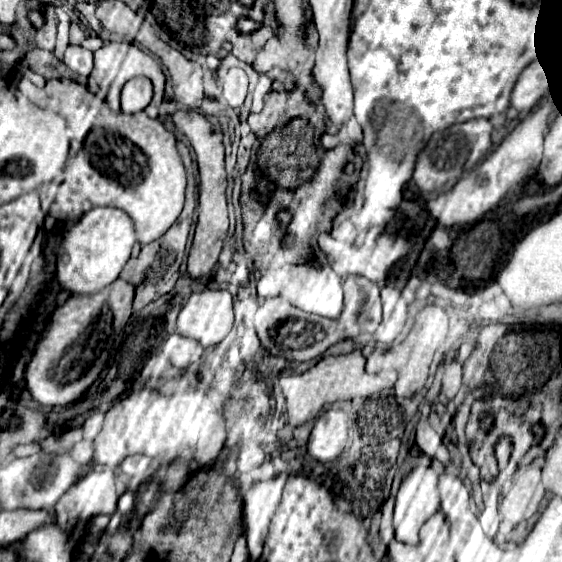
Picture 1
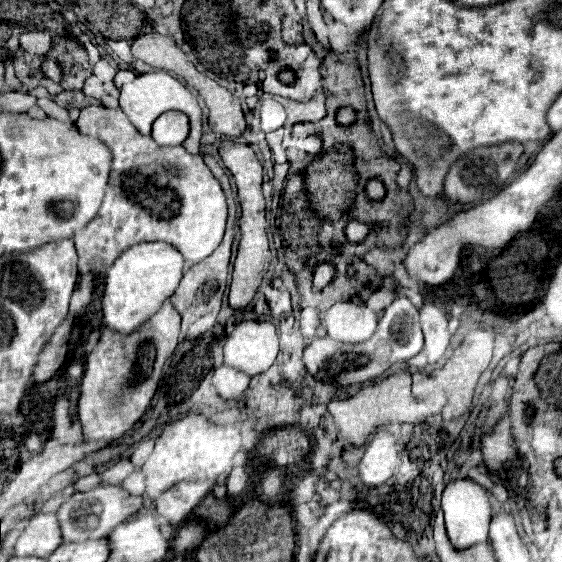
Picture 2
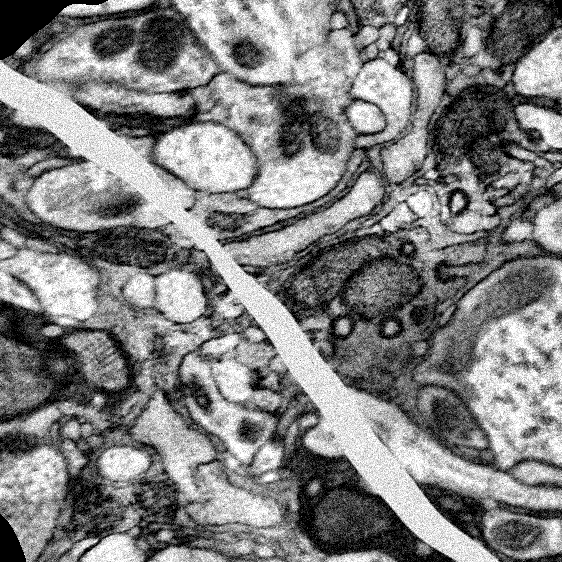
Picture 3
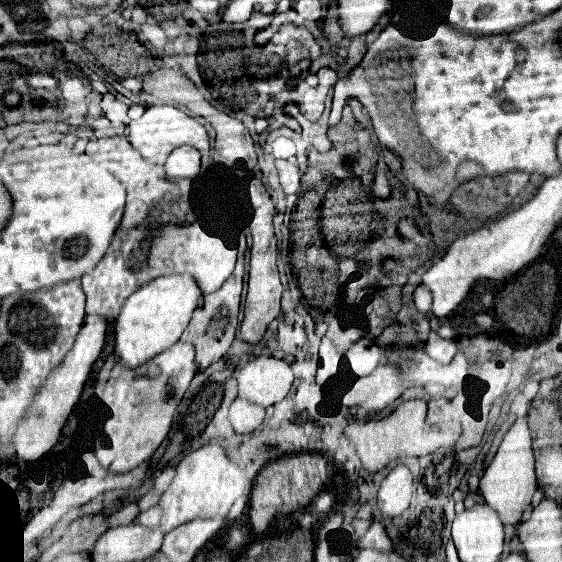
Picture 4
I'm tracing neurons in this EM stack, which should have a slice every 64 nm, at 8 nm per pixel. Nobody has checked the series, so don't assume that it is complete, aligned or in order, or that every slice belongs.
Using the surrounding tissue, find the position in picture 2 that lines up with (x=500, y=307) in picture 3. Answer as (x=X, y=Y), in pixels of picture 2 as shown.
(x=399, y=75)

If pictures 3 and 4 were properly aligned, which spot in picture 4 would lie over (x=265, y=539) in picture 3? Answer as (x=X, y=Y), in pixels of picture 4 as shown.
(x=517, y=387)

